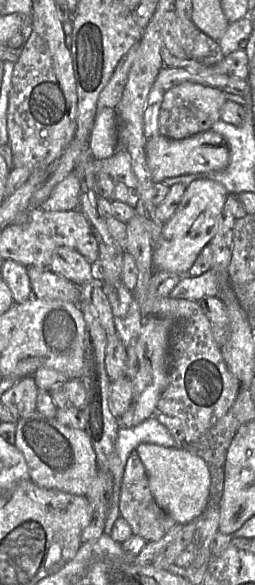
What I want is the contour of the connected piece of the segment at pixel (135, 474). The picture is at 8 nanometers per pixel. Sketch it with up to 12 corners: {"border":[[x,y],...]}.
{"border":[[137,450],[119,511],[133,534],[158,541],[175,525],[156,503]]}

